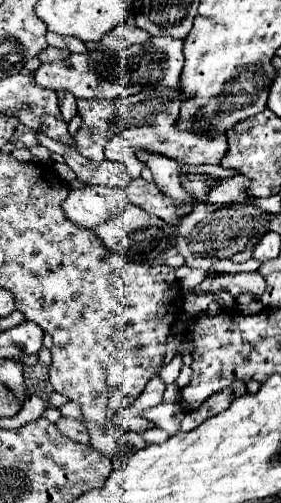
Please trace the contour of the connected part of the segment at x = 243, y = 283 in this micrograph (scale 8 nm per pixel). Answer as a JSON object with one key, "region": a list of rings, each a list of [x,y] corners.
{"region":[[[236,273],[236,275],[214,275],[204,279],[198,287],[194,287],[192,291],[184,291],[184,295],[194,293],[194,295],[202,295],[202,293],[216,293],[216,291],[228,291],[232,297],[240,295],[240,293],[250,293],[260,297],[264,293],[264,277],[260,273]]]}

